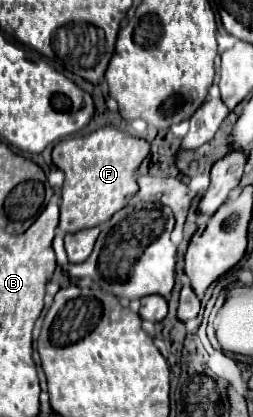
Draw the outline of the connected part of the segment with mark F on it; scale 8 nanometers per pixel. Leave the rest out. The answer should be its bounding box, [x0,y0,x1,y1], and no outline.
[52,127,150,233]

